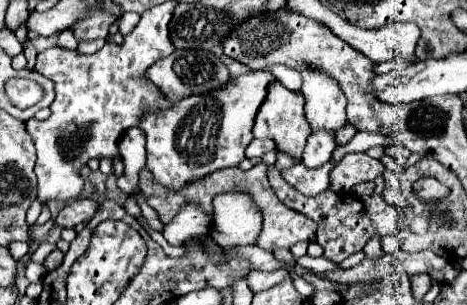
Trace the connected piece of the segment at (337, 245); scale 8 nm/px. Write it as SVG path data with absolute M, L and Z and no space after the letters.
M270 167L268 169L268 181L276 193L276 197L290 209L310 217L314 223L318 223L318 229L316 229L316 243L324 247L324 257L334 261L334 263L340 263L344 261L346 257L358 253L364 249L366 241L374 235L374 225L370 221L370 217L366 215L364 211L364 205L358 197L354 195L348 195L348 193L342 193L342 195L336 195L332 191L324 191L316 197L310 197L310 199L304 199L304 195L298 195L298 191L294 191L292 187L286 187L286 183L282 183L282 175L276 167Z

